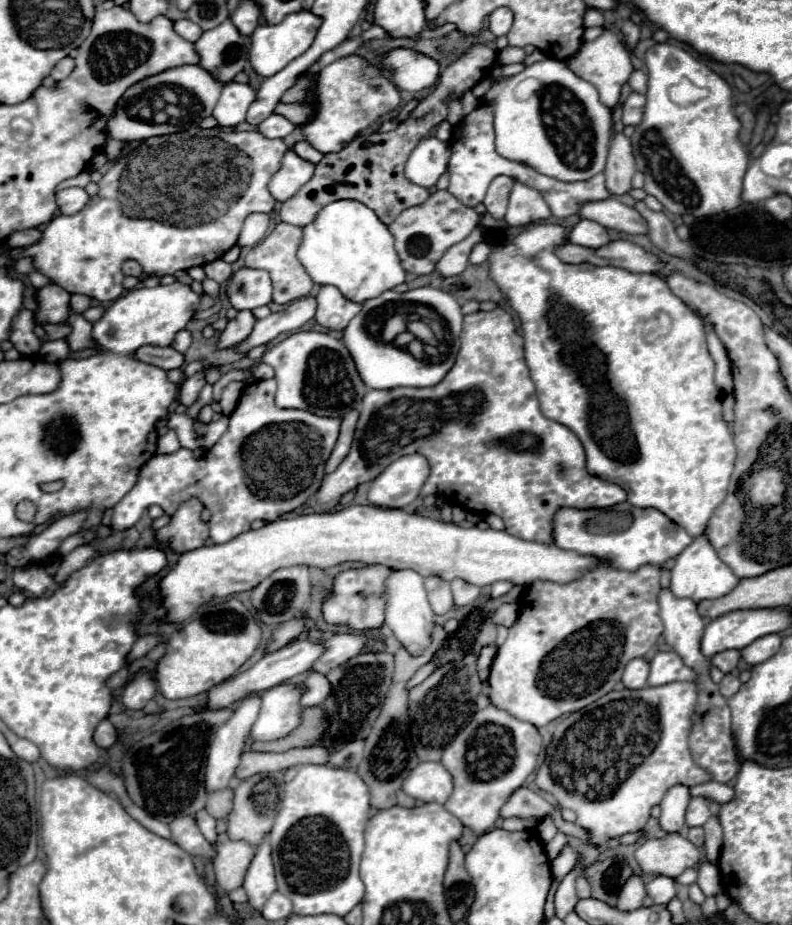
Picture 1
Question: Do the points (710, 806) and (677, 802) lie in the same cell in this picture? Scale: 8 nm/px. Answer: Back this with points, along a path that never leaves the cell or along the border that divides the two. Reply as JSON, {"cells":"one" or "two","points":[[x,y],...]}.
{"cells":"two","points":[[686,829],[685,815],[687,812],[689,801],[692,798]]}

